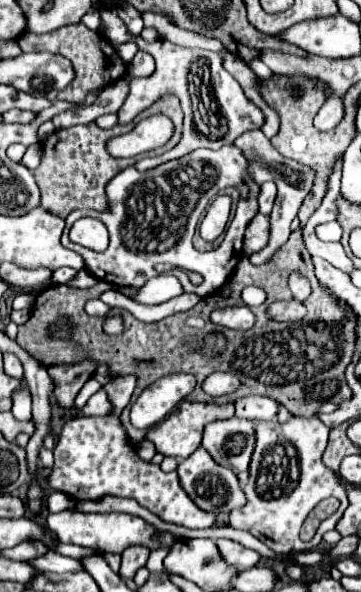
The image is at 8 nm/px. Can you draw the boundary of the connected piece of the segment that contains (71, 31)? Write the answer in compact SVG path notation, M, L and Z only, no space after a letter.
M72 24L72 26L62 26L54 32L48 34L22 34L18 38L18 44L22 48L22 52L54 52L60 54L64 58L68 58L74 64L74 72L76 72L76 80L64 88L64 92L60 92L58 100L66 100L66 102L74 102L74 104L82 104L84 98L96 90L106 88L108 84L120 80L126 74L126 64L122 62L122 58L116 54L116 50L110 46L108 40L104 40L104 36L100 36L98 32L82 26L82 24Z

